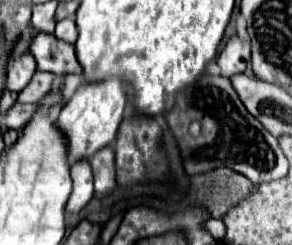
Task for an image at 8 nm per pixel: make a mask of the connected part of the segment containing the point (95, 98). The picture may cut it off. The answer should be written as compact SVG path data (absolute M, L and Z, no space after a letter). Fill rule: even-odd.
M115 77L101 81L97 85L79 85L75 95L65 103L65 107L55 119L55 127L61 131L61 135L67 141L69 157L73 161L91 159L99 149L111 145L123 121L125 105L127 105L127 99L125 99L123 85Z

